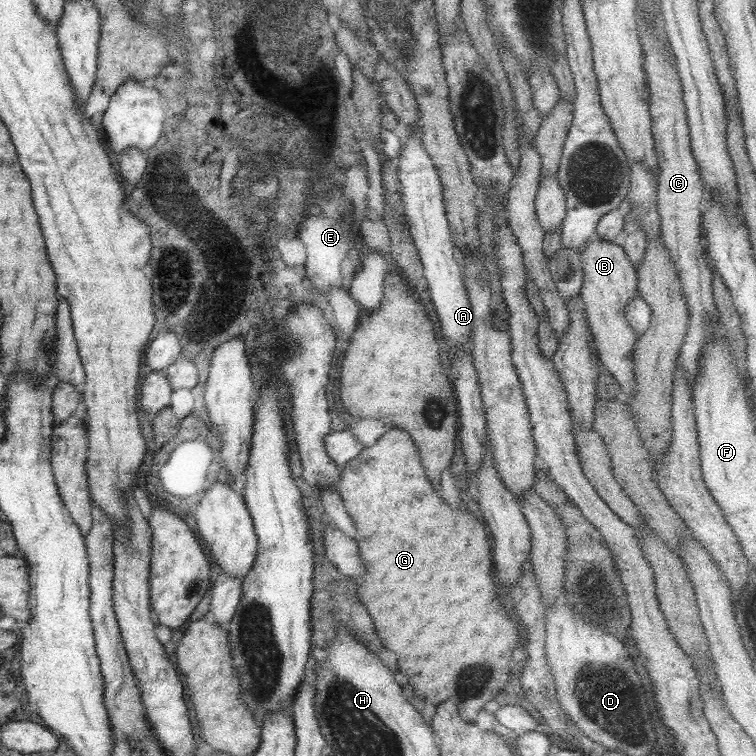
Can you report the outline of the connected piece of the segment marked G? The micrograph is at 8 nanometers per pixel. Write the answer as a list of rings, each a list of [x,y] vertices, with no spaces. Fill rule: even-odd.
[[[389,429],[384,432],[371,446],[363,447],[355,458],[348,460],[339,469],[338,481],[336,482],[337,494],[342,500],[350,521],[355,527],[354,541],[357,545],[359,560],[362,562],[363,572],[355,579],[356,597],[358,602],[363,604],[373,620],[375,634],[379,636],[381,644],[385,650],[393,652],[397,656],[397,670],[407,676],[409,686],[413,688],[415,696],[421,700],[427,700],[429,704],[439,704],[445,700],[451,700],[459,704],[462,700],[491,700],[495,692],[503,686],[509,674],[508,660],[511,652],[517,646],[519,631],[510,618],[510,611],[501,610],[501,601],[495,592],[495,582],[493,582],[494,569],[491,568],[491,547],[487,539],[487,530],[481,520],[468,513],[467,507],[451,510],[441,502],[433,486],[427,482],[423,467],[419,463],[419,456],[411,440],[411,437],[401,430]]]

